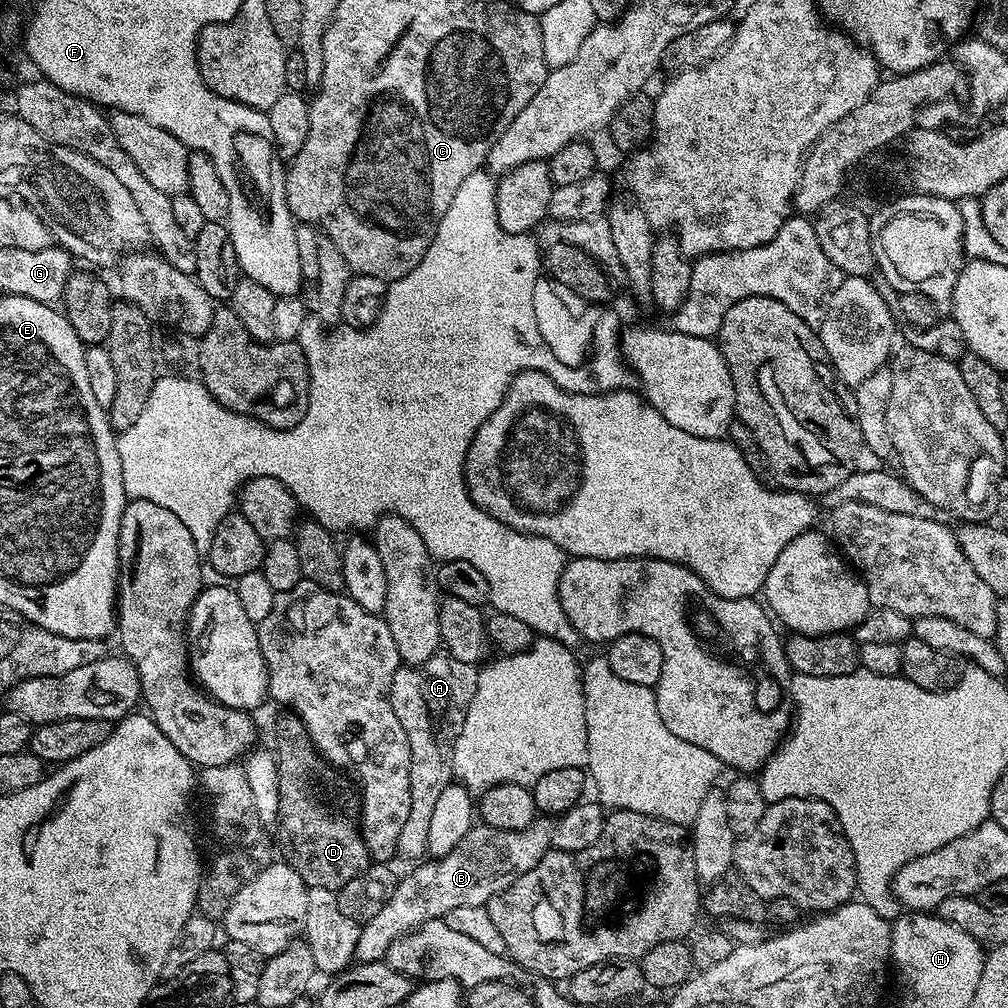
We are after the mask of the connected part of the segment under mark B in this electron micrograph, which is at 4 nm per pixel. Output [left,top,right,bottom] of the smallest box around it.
[355,818,552,964]

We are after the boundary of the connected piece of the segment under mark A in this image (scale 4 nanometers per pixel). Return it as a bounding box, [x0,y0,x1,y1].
[390,654,477,862]

